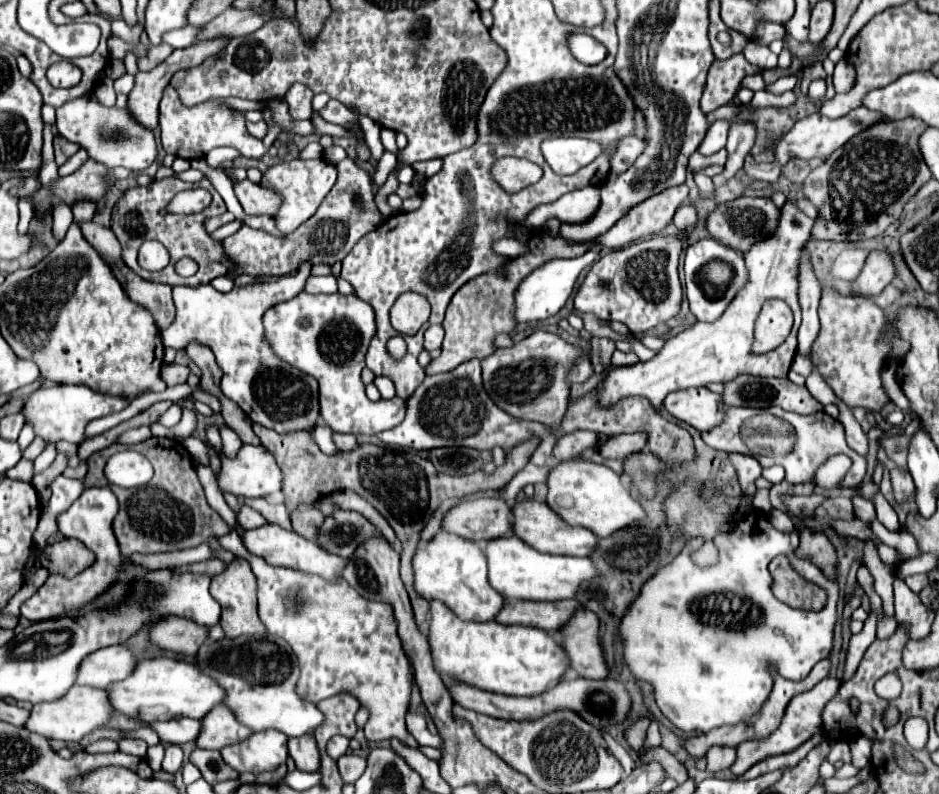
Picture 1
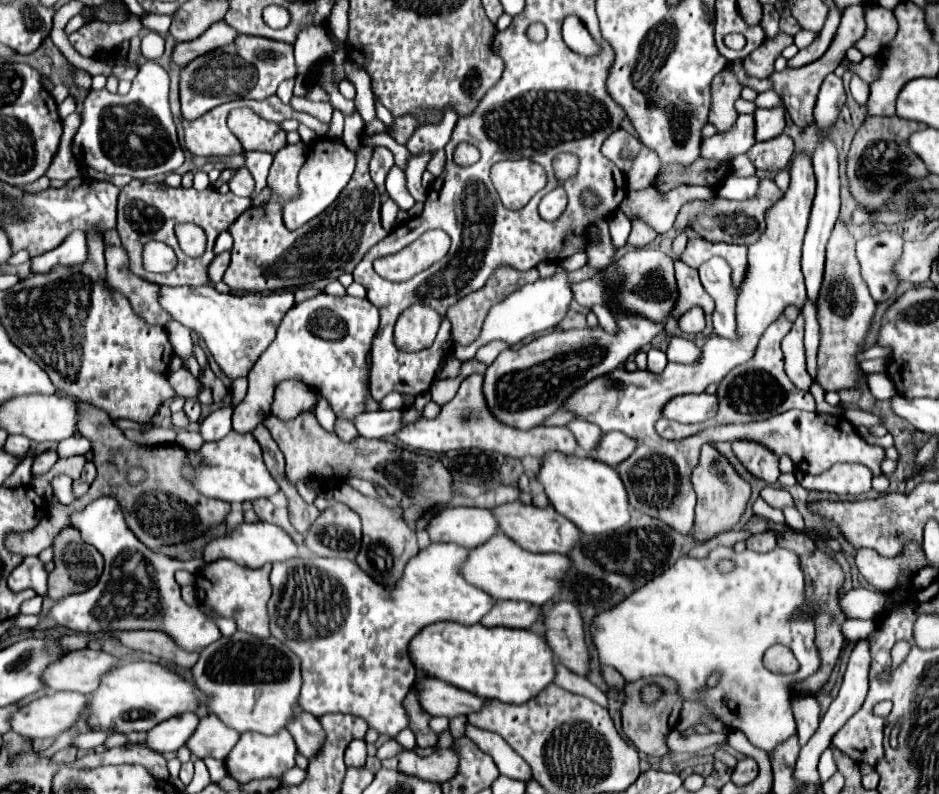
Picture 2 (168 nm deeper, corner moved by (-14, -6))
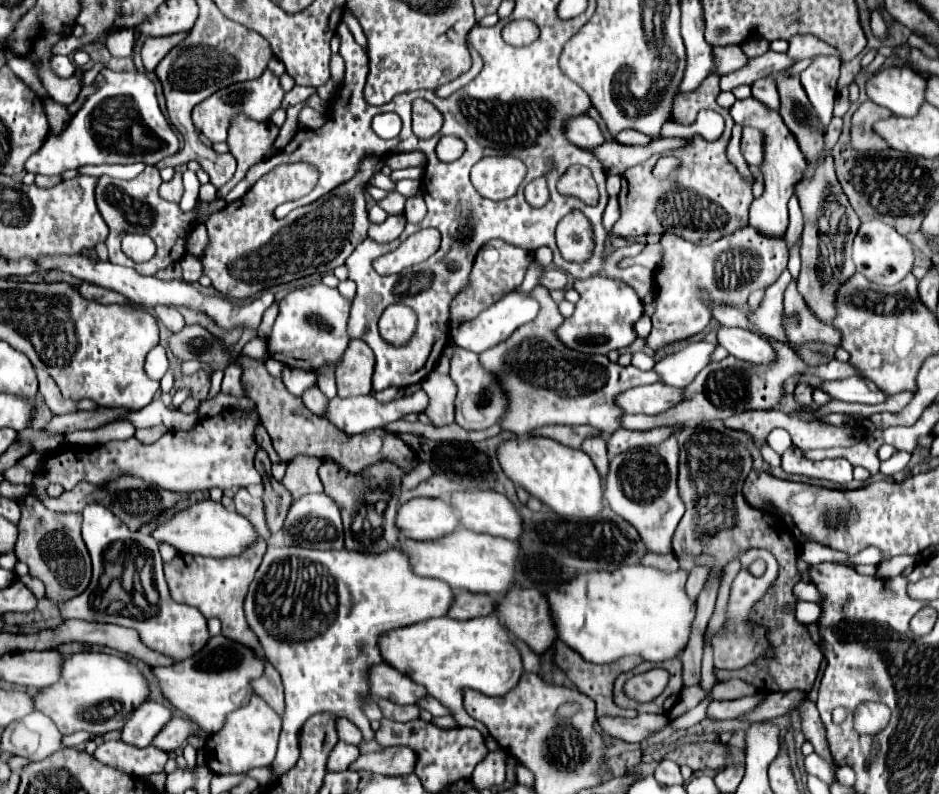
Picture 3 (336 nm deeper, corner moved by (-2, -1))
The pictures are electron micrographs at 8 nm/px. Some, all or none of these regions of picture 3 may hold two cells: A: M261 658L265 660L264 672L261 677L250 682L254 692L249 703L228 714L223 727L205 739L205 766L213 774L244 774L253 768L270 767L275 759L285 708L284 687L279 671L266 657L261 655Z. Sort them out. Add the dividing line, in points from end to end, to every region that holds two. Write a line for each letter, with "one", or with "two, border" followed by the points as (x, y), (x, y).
A: two, border (253, 692), (258, 694), (281, 716)

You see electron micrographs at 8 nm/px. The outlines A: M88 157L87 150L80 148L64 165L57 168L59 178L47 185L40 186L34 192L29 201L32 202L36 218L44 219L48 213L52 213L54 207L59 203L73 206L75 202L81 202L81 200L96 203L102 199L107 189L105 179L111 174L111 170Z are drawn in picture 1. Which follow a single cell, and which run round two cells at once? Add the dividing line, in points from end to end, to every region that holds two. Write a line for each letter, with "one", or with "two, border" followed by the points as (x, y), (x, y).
A: two, border (88, 159), (75, 171), (59, 177)

